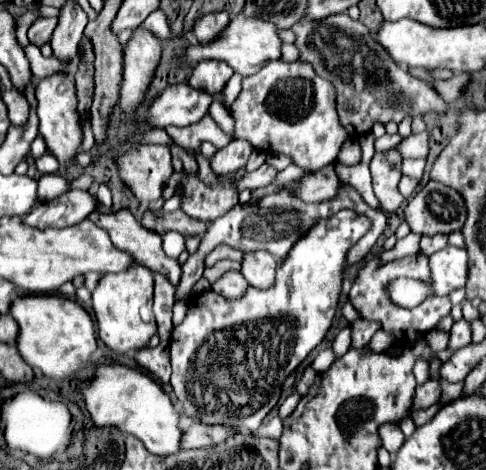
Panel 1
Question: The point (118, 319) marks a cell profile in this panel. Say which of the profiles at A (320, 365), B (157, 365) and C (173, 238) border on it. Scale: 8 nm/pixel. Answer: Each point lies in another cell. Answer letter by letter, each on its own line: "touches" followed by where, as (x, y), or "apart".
A: apart
B: touches (140, 347)
C: apart

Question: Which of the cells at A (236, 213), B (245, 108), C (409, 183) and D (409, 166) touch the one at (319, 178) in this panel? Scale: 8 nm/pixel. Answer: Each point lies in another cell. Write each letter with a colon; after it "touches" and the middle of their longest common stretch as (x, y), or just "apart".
A: touches (314, 203)
B: touches (322, 167)
C: apart
D: apart

